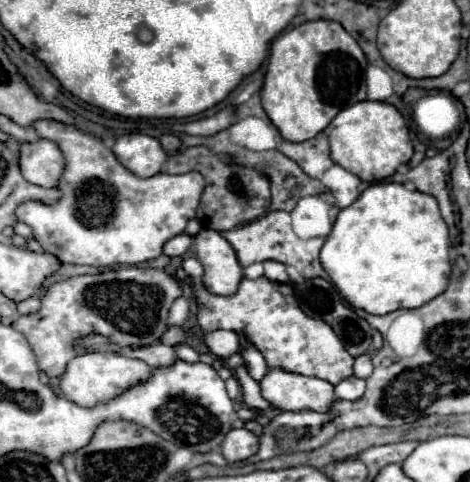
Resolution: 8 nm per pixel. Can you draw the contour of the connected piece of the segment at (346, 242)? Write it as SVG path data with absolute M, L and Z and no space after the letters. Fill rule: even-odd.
M377 182L367 186L361 196L337 214L331 234L321 248L321 266L347 300L349 306L369 314L389 314L399 308L419 308L439 296L451 274L449 262L449 232L439 214L437 200L419 190L409 190L397 182Z

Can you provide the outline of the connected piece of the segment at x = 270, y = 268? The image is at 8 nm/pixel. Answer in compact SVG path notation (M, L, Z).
M269 260L269 262L265 262L263 266L265 266L265 276L267 276L269 280L285 282L285 284L291 282L291 280L289 280L289 274L287 274L287 268L285 268L281 262L273 262L273 260Z

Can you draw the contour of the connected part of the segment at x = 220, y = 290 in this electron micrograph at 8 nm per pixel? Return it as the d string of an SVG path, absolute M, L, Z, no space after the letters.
M203 228L195 238L195 256L205 268L201 282L213 294L235 294L243 278L243 268L225 238L209 228Z

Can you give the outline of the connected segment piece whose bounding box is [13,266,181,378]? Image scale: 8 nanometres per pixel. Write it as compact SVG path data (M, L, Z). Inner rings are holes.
M123 266L95 276L73 276L67 282L53 282L41 298L41 308L33 314L21 316L13 328L29 338L39 368L53 378L65 374L67 362L83 354L75 344L89 334L101 334L119 348L137 348L159 342L169 328L169 308L179 296L179 280L169 276L165 270Z

